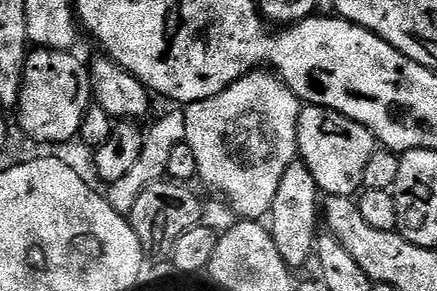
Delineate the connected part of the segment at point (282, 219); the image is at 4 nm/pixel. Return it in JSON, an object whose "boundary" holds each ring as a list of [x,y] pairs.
{"boundary":[[[297,162],[286,166],[286,174],[282,174],[282,182],[278,182],[278,194],[274,194],[274,206],[270,213],[270,231],[274,238],[274,246],[278,246],[278,254],[282,254],[282,262],[286,262],[288,267],[299,270],[307,260],[313,259],[316,250],[316,237],[318,229],[322,224],[322,193],[320,187],[314,182],[314,174],[306,170],[303,162]]]}

